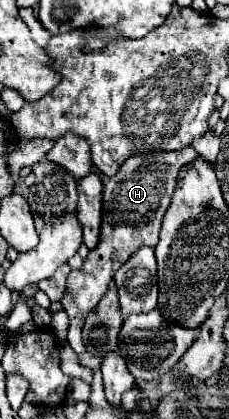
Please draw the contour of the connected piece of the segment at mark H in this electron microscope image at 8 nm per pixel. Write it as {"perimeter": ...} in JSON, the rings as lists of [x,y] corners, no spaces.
{"perimeter":[[[185,147],[181,151],[163,151],[163,159],[159,153],[145,153],[145,155],[133,155],[127,159],[127,163],[121,167],[121,171],[113,179],[105,179],[105,191],[103,191],[103,203],[105,203],[105,215],[103,215],[103,227],[101,227],[101,241],[97,249],[89,251],[87,259],[83,261],[83,267],[79,271],[71,271],[67,277],[67,293],[61,297],[61,305],[65,313],[69,315],[69,333],[67,343],[71,349],[79,355],[85,351],[83,339],[81,339],[81,327],[85,323],[85,317],[91,309],[97,307],[101,297],[105,295],[113,273],[129,259],[133,251],[141,245],[155,247],[159,241],[159,229],[163,215],[169,207],[171,195],[177,185],[179,169],[191,161],[195,161],[199,155],[193,147]]]}

